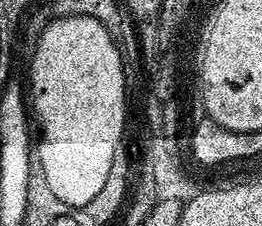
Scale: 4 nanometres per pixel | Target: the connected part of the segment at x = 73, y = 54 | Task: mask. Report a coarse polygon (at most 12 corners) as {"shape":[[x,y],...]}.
{"shape":[[93,17],[31,56],[39,172],[85,205],[110,175],[126,78]]}

